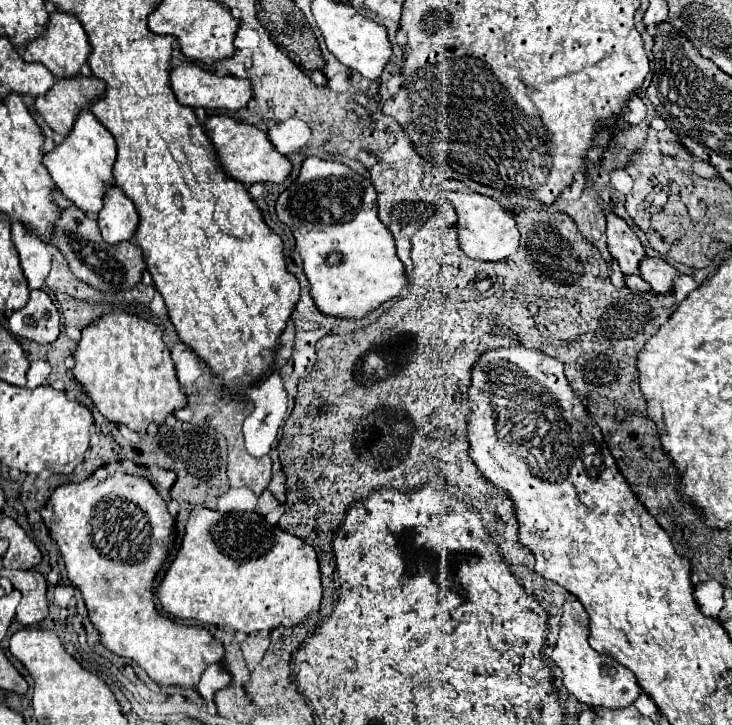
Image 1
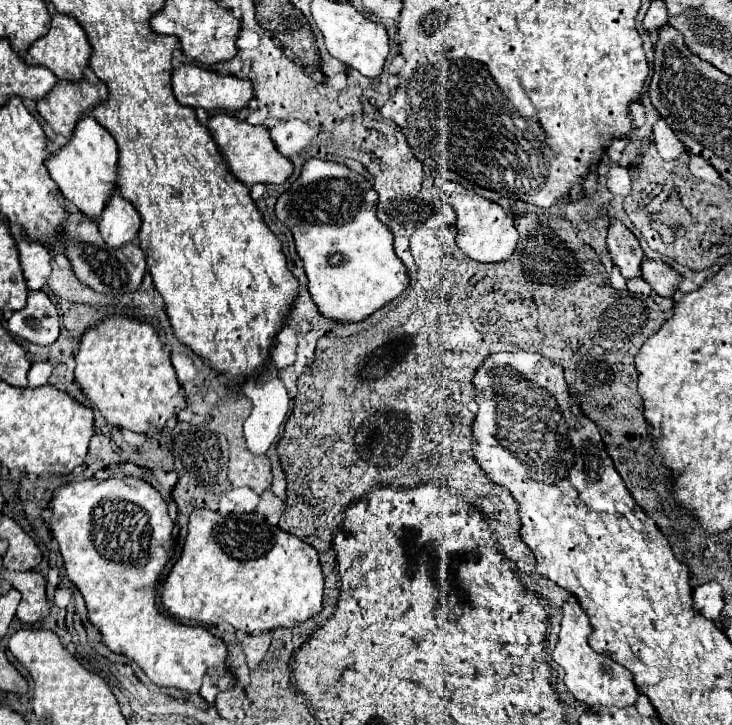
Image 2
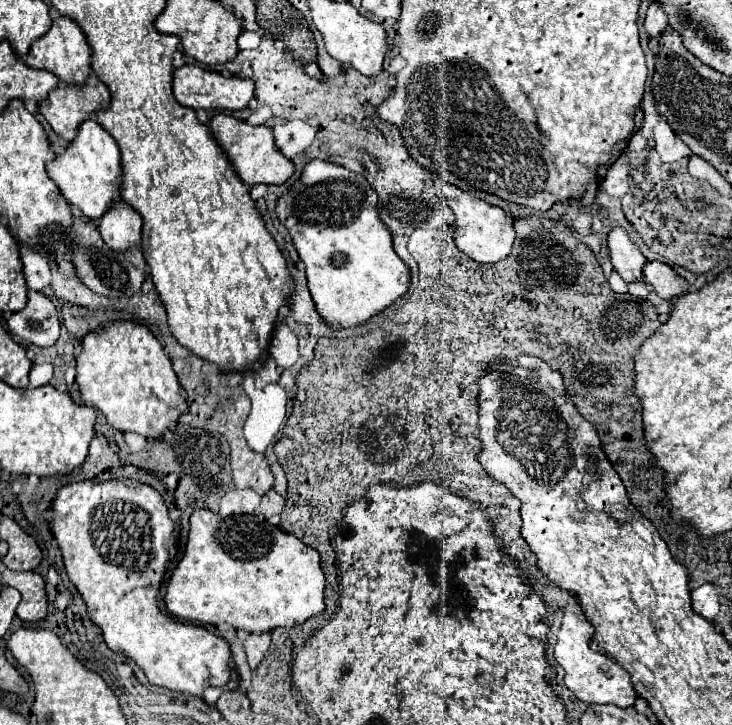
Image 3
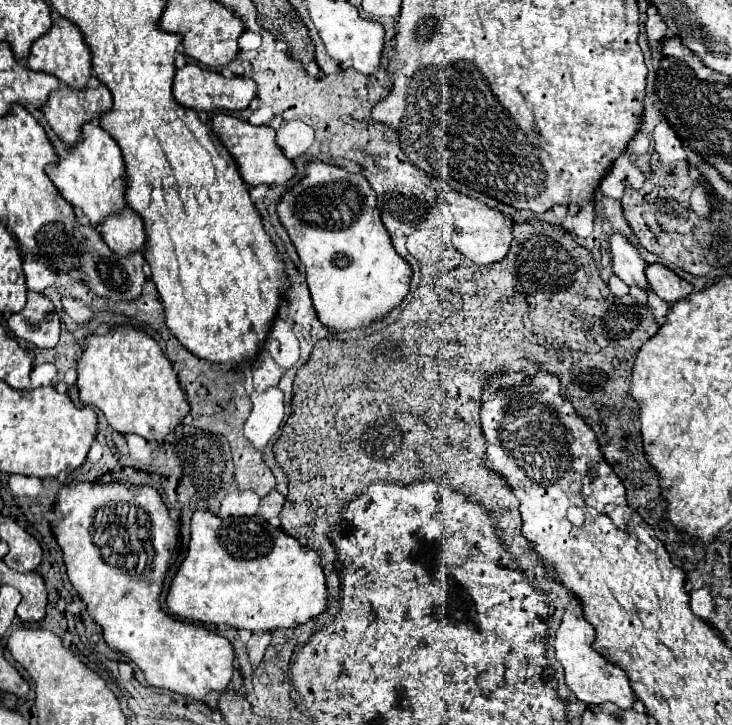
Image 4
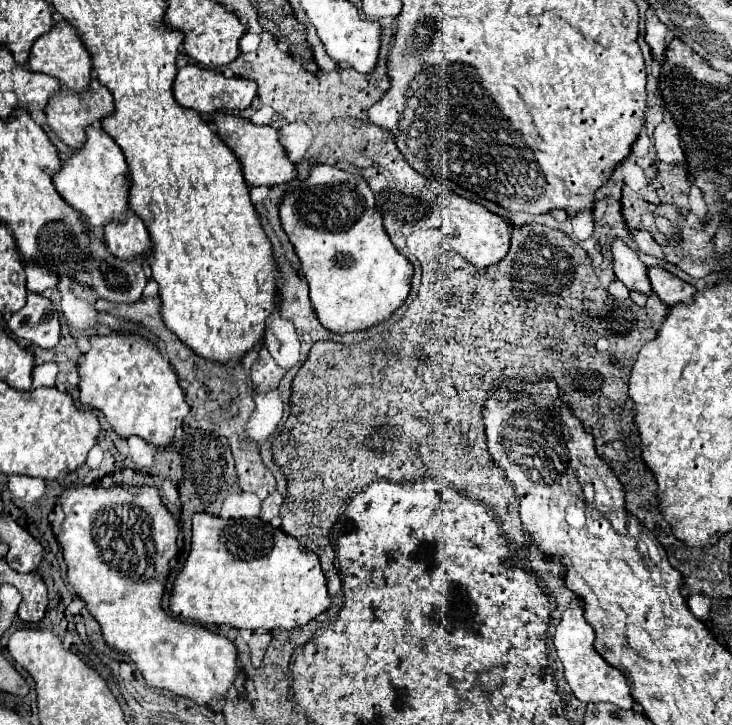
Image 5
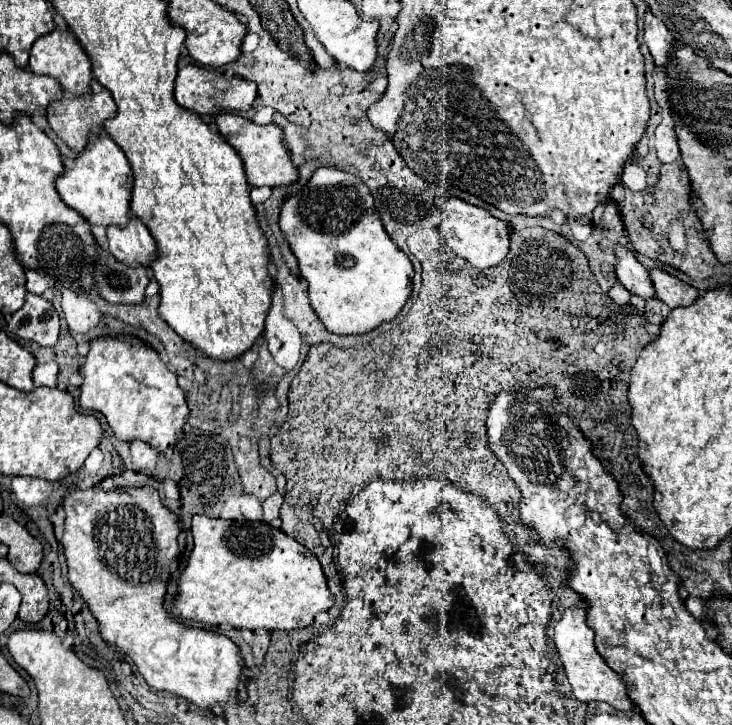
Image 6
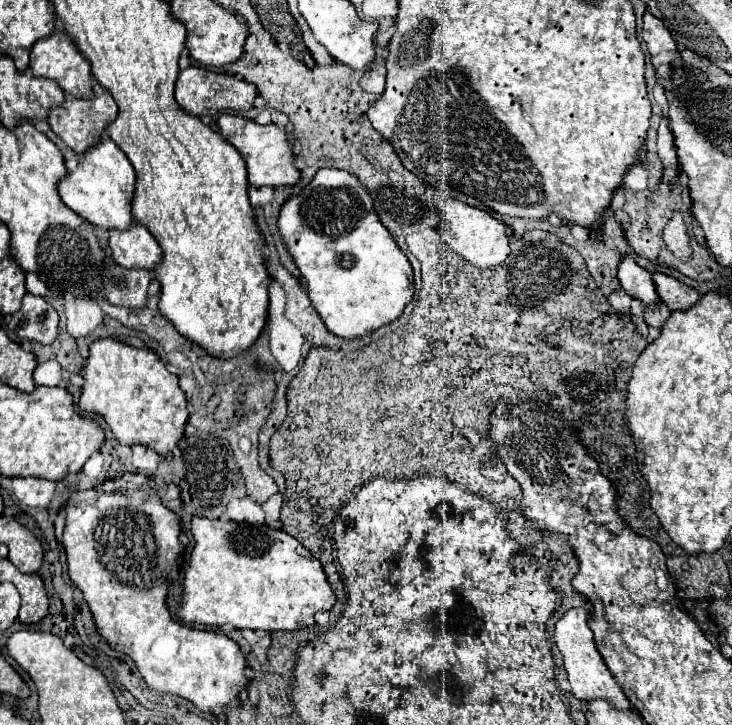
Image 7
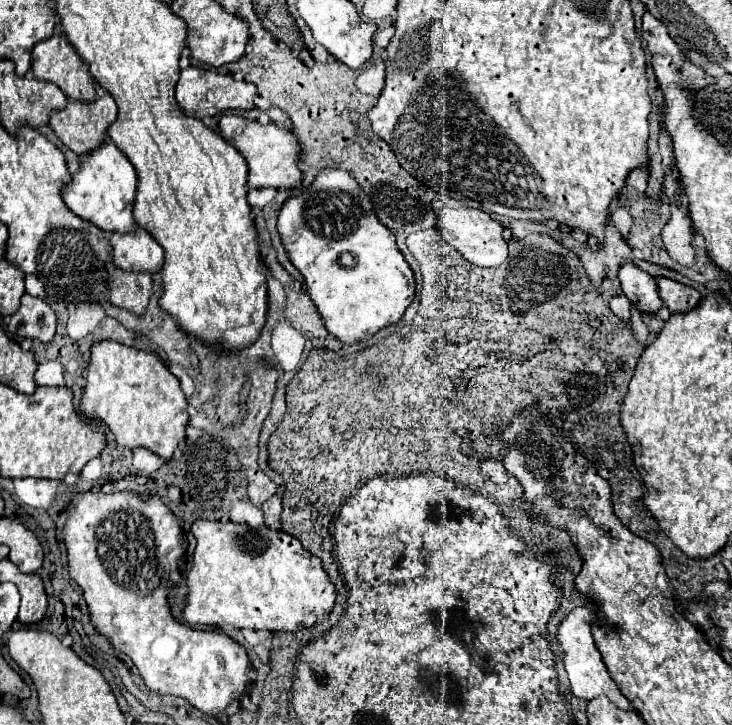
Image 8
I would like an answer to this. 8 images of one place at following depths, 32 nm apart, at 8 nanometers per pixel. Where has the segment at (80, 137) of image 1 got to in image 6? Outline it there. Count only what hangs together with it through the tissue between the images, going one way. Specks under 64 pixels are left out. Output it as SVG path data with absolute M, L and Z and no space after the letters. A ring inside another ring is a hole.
M102 130L92 132L86 148L78 152L74 166L64 168L64 172L56 178L56 190L60 198L92 226L124 226L130 218L132 170L120 146Z

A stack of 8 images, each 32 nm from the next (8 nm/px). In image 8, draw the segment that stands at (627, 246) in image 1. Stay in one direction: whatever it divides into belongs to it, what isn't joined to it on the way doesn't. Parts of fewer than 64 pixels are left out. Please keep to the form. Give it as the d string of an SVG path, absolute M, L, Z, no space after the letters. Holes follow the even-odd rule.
M624 262L620 272L618 272L618 278L620 278L620 284L622 284L622 292L634 304L638 304L638 308L642 312L658 312L660 310L662 300L658 296L654 276L650 276L644 270L640 270L632 262Z

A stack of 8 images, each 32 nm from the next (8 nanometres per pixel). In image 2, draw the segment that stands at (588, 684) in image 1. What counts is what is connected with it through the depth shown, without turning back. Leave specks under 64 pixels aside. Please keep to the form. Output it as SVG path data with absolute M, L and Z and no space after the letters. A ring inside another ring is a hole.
M566 600L564 604L564 616L562 616L562 624L560 624L560 634L558 634L558 644L554 648L554 662L560 664L566 672L564 676L564 684L566 688L576 696L578 702L584 702L588 706L616 706L616 708L626 708L630 704L636 702L636 698L640 696L632 672L626 670L624 666L616 664L610 656L598 654L590 648L588 644L588 636L592 632L590 622L586 612L582 610L578 600Z

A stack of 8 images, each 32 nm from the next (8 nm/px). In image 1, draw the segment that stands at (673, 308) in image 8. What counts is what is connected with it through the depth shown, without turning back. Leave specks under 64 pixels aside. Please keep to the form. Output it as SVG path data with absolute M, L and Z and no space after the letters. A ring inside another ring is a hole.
M644 258L640 262L640 276L652 286L656 294L666 294L672 290L672 282L678 276L678 270L662 258Z

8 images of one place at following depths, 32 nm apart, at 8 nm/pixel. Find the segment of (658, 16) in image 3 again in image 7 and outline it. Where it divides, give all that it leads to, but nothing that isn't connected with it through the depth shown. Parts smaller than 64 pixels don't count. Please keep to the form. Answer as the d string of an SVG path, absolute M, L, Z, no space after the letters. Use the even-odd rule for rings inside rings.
M648 10L644 14L644 34L642 34L650 56L652 56L652 64L656 68L658 74L664 76L664 80L670 80L672 74L672 66L680 66L680 56L678 56L678 46L672 38L672 34L668 32L668 28L664 26L662 20L658 20L656 16L652 16Z

